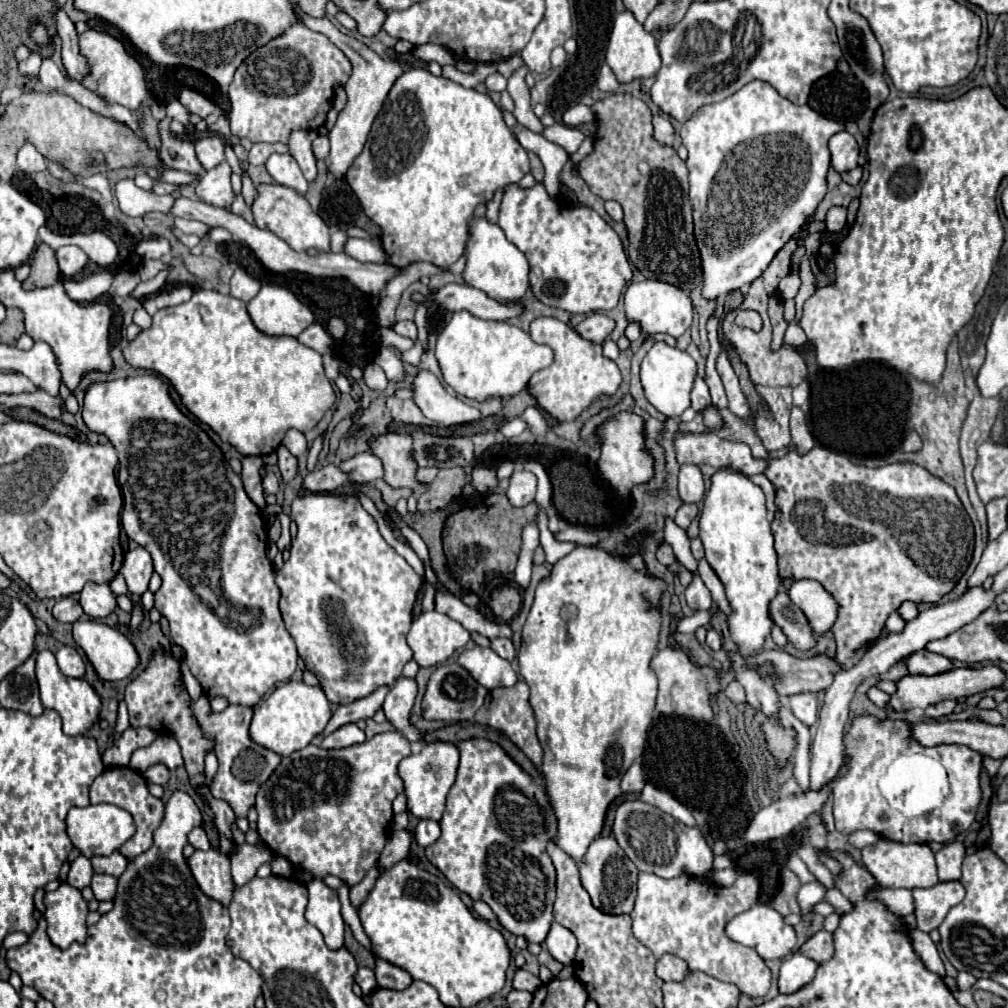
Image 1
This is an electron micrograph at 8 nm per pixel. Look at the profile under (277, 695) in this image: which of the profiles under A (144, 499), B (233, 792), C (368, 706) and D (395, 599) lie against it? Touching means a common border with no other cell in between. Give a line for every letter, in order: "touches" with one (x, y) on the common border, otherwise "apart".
A: touches (275, 687)
B: touches (256, 742)
C: touches (326, 724)
D: touches (327, 697)

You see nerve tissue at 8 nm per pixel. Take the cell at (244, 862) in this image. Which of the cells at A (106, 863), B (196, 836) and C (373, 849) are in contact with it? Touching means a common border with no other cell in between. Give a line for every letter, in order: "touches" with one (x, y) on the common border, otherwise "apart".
A: apart
B: apart
C: touches (270, 849)

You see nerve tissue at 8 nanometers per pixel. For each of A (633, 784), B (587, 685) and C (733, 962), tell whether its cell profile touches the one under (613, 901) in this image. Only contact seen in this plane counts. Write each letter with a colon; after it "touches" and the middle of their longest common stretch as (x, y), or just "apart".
A: apart
B: touches (587, 848)
C: touches (636, 893)

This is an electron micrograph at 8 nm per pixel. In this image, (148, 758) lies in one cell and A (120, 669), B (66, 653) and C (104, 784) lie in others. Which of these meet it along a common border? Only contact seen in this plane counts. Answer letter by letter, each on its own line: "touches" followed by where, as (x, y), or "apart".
A: apart
B: apart
C: touches (134, 770)

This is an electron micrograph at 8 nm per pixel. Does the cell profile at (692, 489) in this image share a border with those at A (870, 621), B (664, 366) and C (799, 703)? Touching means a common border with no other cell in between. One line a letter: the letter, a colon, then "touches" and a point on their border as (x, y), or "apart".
A: touches (691, 463)
B: apart
C: apart

